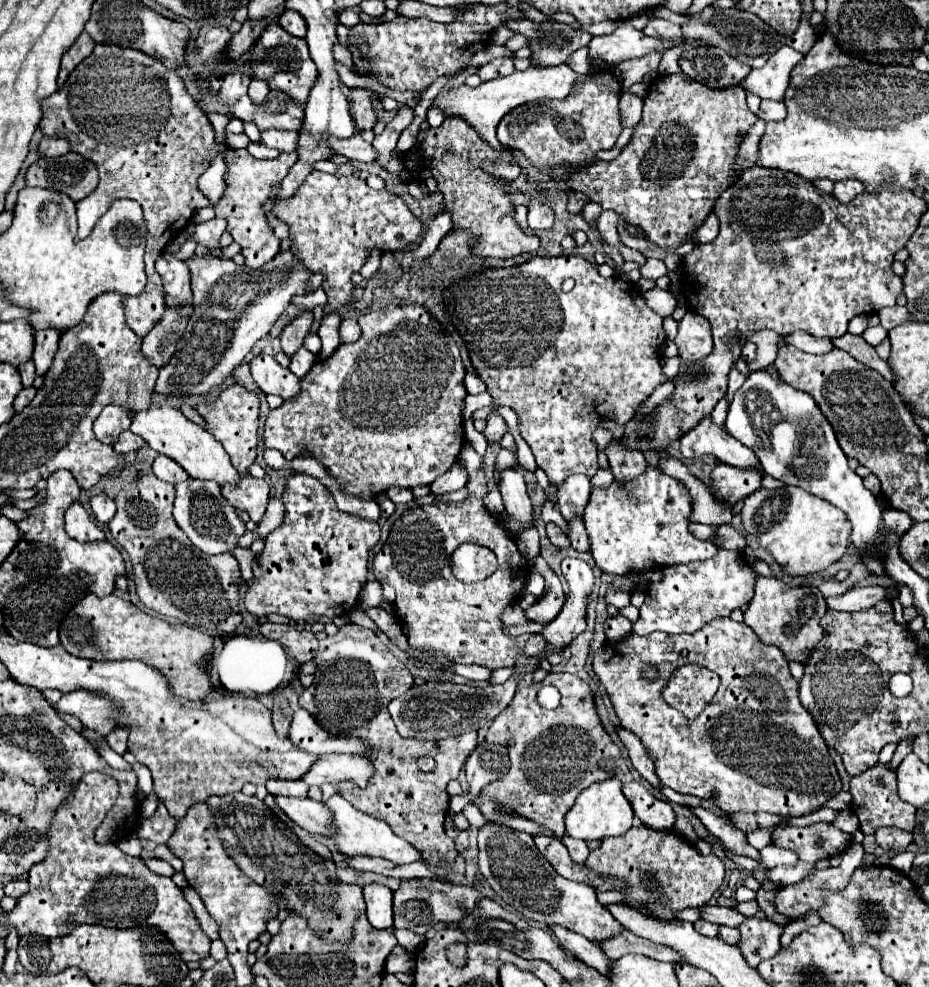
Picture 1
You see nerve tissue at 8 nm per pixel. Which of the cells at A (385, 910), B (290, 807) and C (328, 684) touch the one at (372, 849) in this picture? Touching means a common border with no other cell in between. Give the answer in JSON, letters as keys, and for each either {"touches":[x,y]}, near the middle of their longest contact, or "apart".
{"A":"apart","B":{"touches":[333,817]},"C":{"touches":[385,823]}}

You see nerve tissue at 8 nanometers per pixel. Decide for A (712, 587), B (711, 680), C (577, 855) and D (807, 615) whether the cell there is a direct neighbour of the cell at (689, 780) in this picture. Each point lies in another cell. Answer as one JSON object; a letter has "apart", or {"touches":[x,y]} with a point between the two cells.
{"A":{"touches":[679,634]},"B":{"touches":[706,705]},"C":"apart","D":{"touches":[765,643]}}

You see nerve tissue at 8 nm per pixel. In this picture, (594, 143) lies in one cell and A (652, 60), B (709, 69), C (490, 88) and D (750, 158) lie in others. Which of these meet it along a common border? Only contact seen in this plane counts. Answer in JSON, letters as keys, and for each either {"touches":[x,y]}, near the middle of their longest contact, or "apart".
{"A":{"touches":[619,79]},"B":"apart","C":{"touches":[533,101]},"D":"apart"}

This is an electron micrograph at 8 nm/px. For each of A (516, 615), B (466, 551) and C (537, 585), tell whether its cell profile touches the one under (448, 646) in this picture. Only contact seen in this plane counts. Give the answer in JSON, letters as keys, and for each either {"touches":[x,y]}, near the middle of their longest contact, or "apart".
{"A":{"touches":[504,609]},"B":{"touches":[477,580]},"C":{"touches":[525,581]}}

